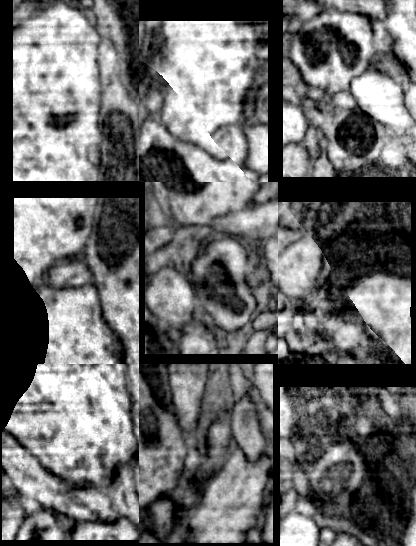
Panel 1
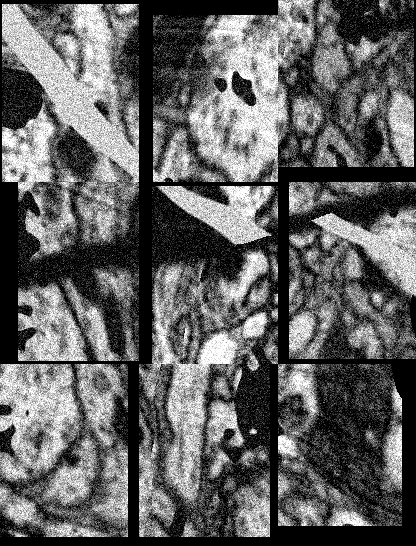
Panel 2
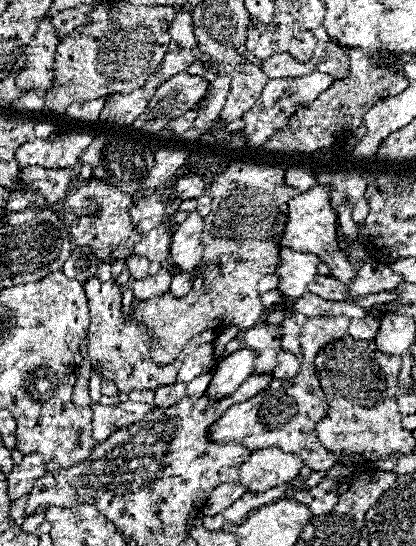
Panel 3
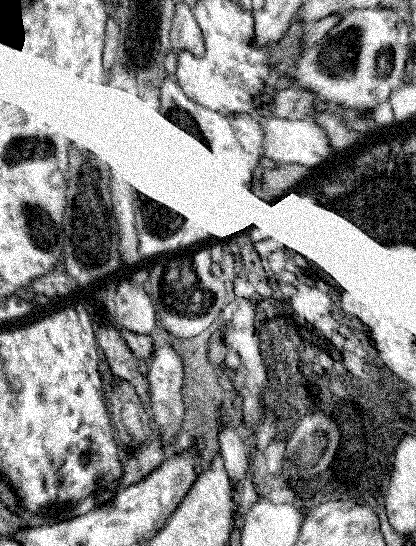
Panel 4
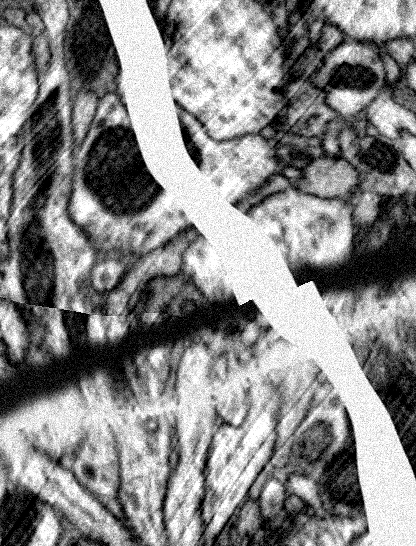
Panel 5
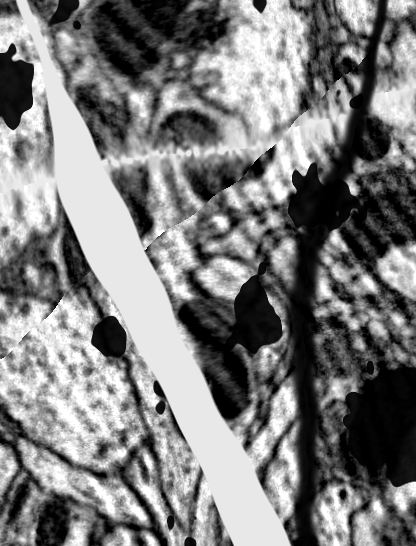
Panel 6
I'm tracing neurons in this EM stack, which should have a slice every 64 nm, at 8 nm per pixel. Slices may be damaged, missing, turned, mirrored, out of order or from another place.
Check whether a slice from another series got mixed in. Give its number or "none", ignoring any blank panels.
3

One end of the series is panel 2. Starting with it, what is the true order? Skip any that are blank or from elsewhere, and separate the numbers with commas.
2, 5, 6, 1, 4

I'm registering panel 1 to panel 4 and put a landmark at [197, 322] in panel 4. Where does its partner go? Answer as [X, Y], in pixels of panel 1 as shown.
[233, 322]

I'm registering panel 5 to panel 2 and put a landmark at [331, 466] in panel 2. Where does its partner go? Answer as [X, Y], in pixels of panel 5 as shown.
[352, 492]

